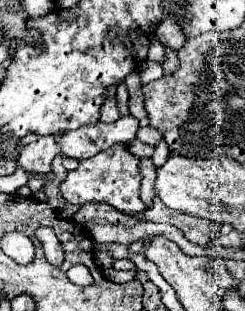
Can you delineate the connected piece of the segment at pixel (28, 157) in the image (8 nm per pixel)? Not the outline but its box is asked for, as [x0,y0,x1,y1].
[18,136,60,196]

